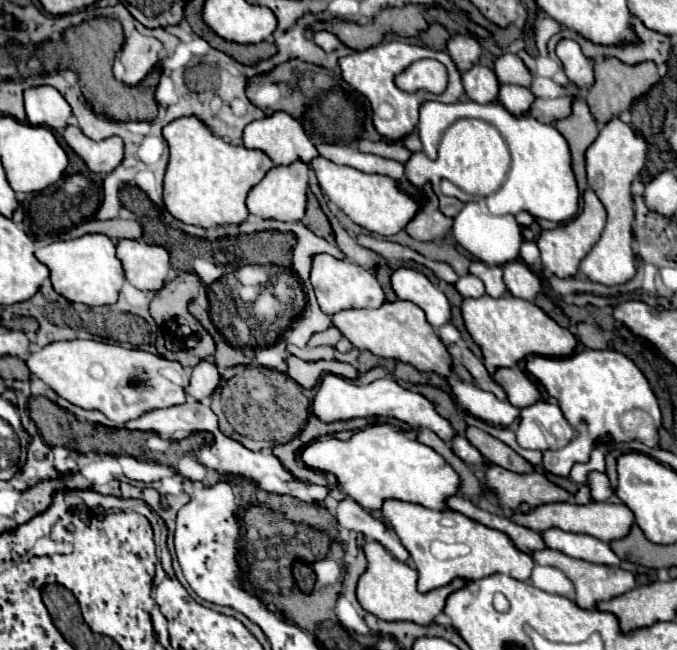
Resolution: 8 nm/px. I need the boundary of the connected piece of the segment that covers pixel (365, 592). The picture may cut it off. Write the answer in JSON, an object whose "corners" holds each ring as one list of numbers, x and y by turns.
{"corners":[[367,541,363,545,365,557,367,557,367,571,359,577,357,583,357,599,369,613,377,615,383,621,413,621,419,625,429,625,437,613,443,611,445,599,449,593,457,591,457,587,463,587,463,579,455,579,445,587,431,589,429,593,417,591,417,571,411,569,407,563,395,559,381,543]]}

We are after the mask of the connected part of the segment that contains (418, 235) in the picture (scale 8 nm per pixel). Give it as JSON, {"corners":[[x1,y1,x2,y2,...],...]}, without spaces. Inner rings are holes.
{"corners":[[399,181,399,189,419,201,419,211,407,223,405,231,417,241,437,241,437,239,443,241,443,239,447,239,453,219,445,217,437,209,437,197,433,195,431,185,415,187,409,181]]}

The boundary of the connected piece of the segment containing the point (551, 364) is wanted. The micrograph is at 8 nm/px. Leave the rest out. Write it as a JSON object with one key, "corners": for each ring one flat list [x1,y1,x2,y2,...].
{"corners":[[585,349,581,353,573,353,569,357,559,357,559,359,535,355,527,359,525,369,531,377,535,377,545,387,545,391,551,397,559,401,563,415,567,407,565,418,577,431,576,438,564,448,543,453,543,469,553,475,569,477,573,465,589,461,593,439,605,433,611,435,611,443,631,441,629,435,621,429,621,417,631,409,639,409,647,413,653,419,655,429,661,427,661,411,645,375,623,353,611,349,607,351]]}

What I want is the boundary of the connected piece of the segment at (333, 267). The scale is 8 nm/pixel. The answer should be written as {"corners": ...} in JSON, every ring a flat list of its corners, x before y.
{"corners":[[327,253,313,255,311,285,315,289,321,311,327,313,327,315,335,315,337,311,343,311,343,309,365,309,365,307,377,309,385,301,383,289,369,269,355,265,347,259,337,259,337,257,327,255]]}

